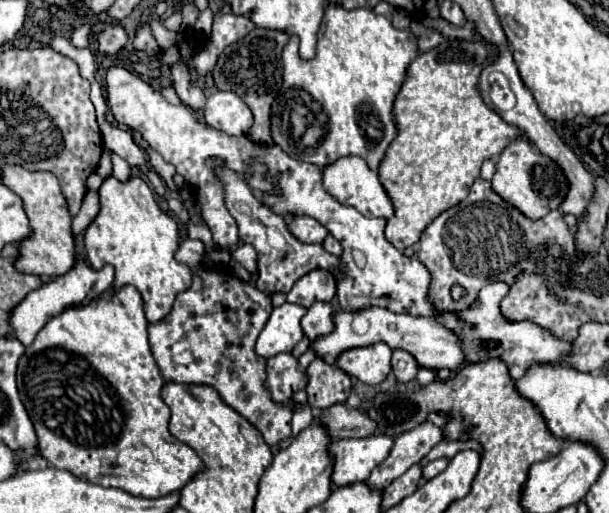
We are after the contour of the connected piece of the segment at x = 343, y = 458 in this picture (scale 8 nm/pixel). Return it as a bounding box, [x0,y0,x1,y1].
[328,436,394,486]

